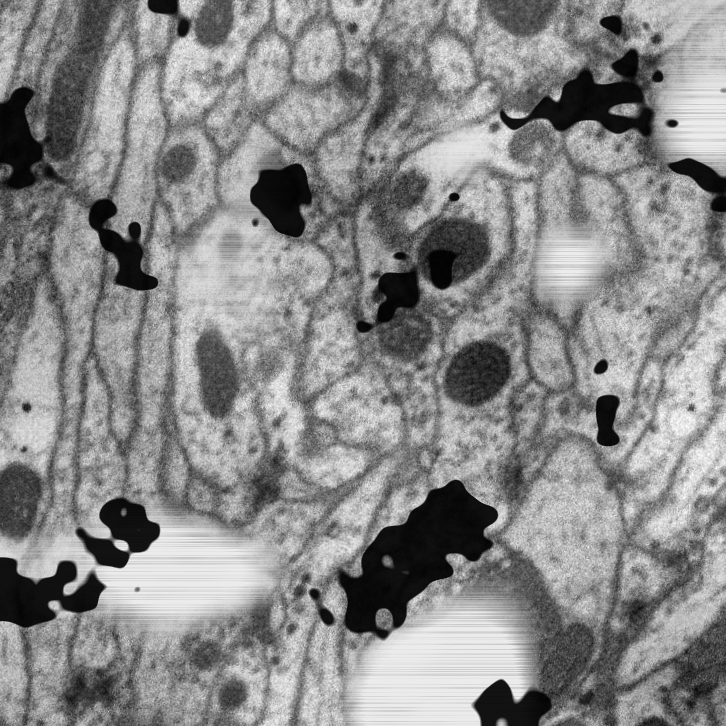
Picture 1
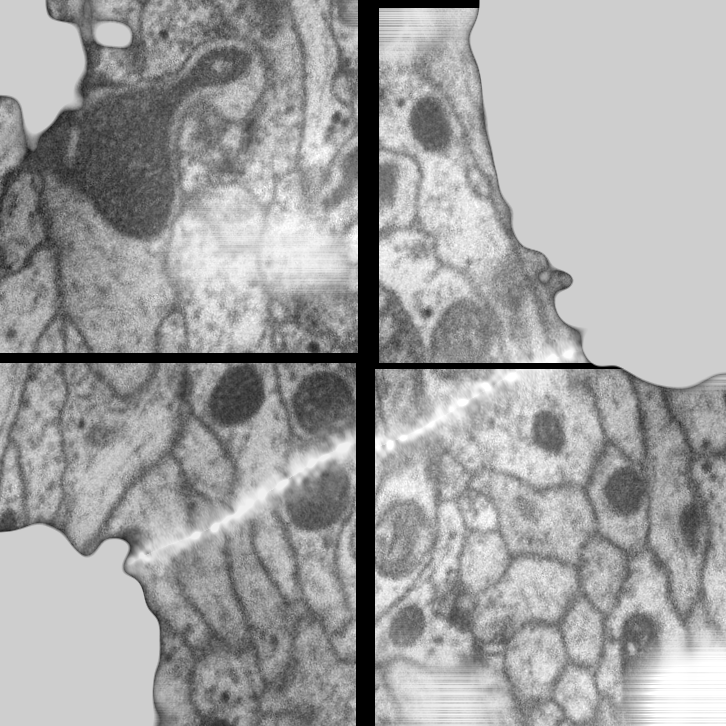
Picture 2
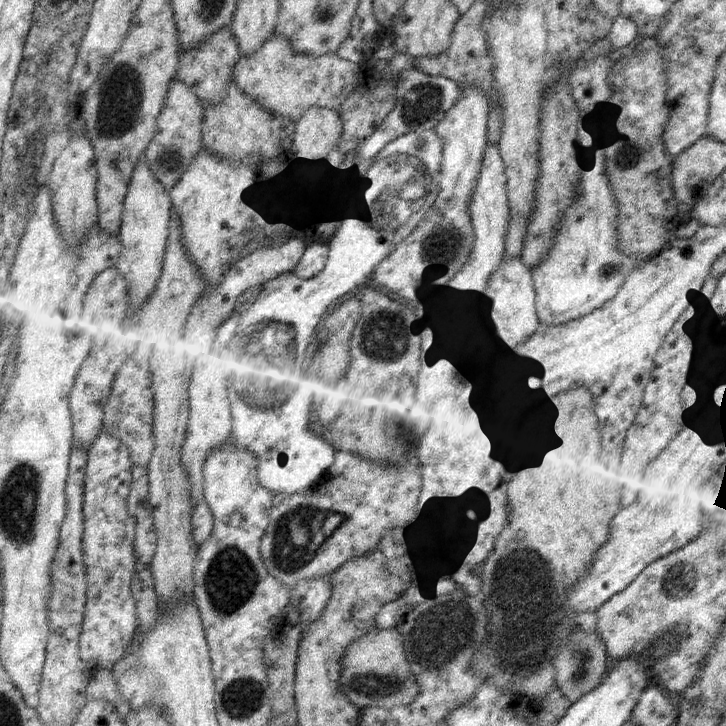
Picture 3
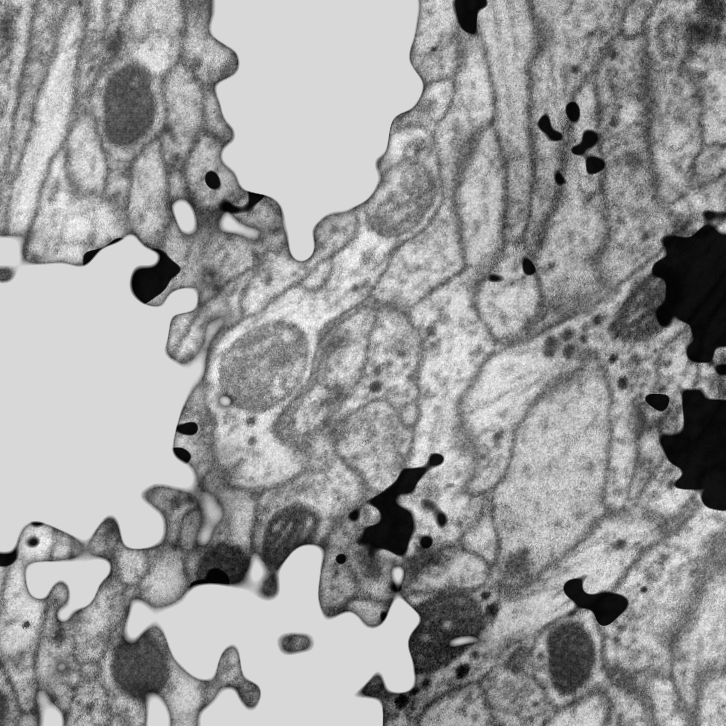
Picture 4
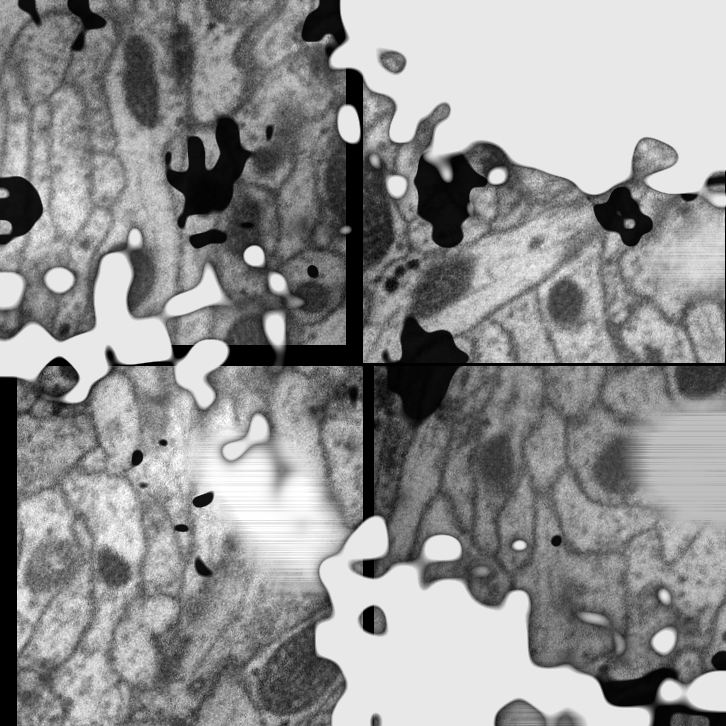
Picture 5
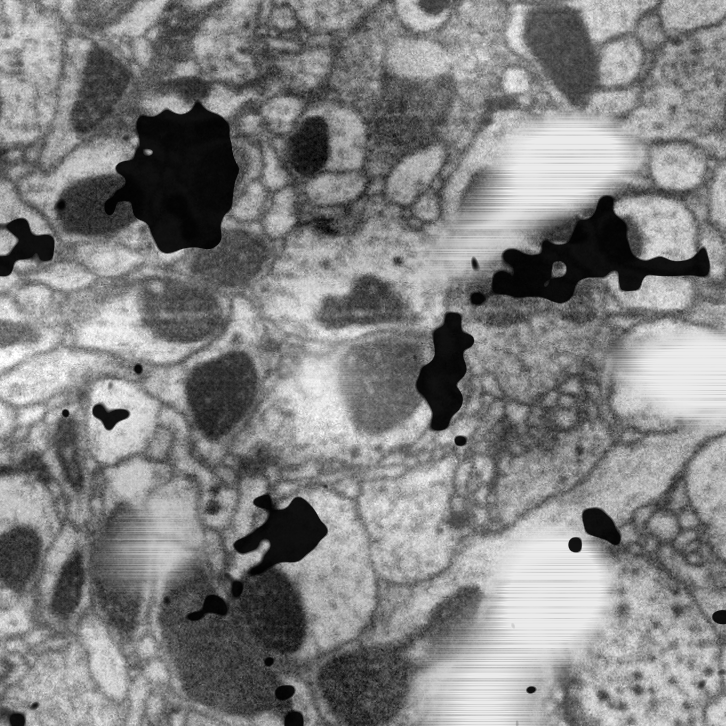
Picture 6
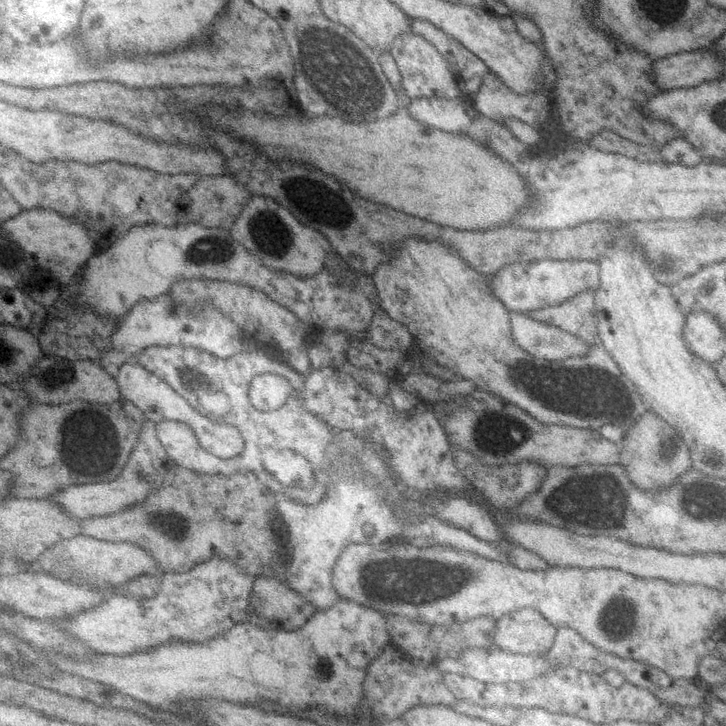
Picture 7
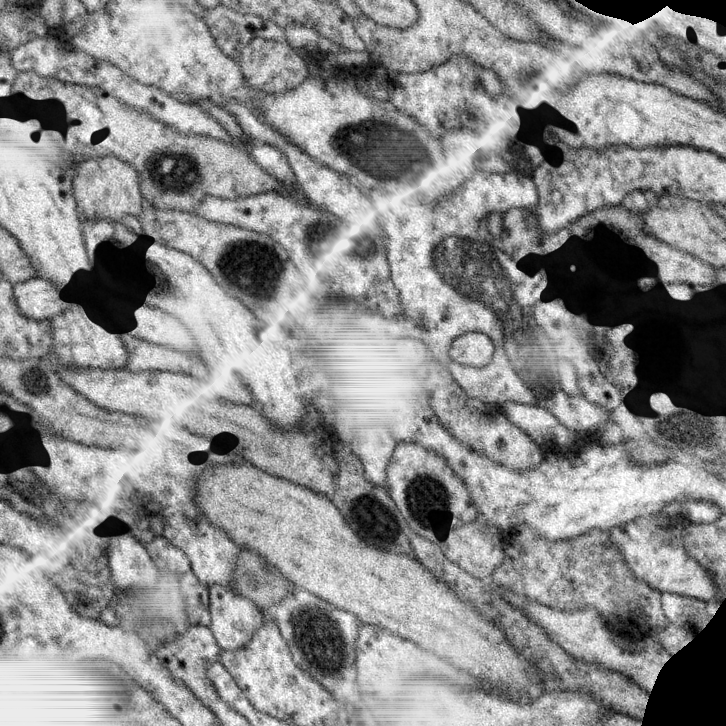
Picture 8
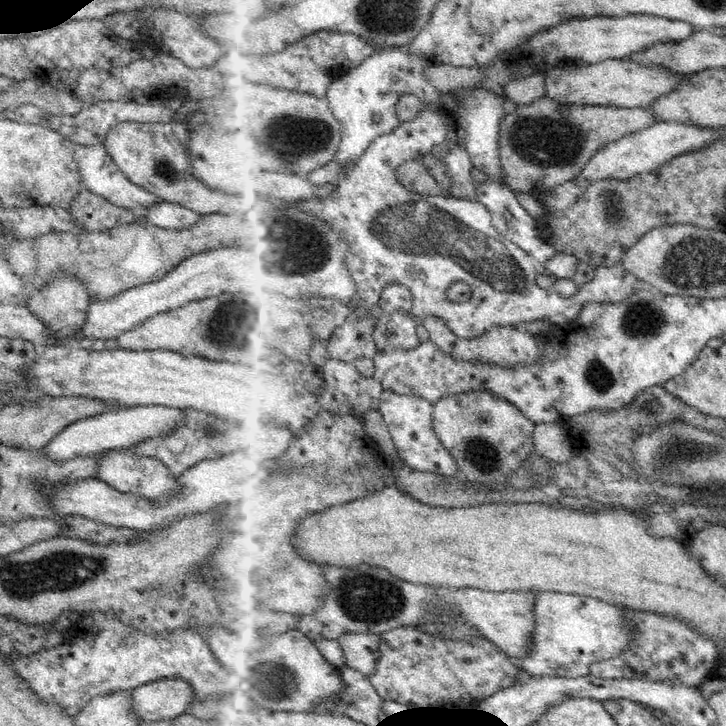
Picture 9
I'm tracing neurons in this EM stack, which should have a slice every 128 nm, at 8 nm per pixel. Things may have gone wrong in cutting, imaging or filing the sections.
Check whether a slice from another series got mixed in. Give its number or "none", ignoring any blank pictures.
6

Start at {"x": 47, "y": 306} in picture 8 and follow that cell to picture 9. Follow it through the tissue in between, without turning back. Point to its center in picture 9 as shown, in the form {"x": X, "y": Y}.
{"x": 120, "y": 430}

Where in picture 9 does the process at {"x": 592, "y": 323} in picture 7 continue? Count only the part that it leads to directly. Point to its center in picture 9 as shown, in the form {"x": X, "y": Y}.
{"x": 200, "y": 438}

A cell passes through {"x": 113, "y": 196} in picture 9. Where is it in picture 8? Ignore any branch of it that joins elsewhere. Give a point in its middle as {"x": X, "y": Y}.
{"x": 450, "y": 281}

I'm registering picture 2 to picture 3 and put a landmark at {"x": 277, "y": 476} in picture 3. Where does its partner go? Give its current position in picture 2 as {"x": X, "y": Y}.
{"x": 422, "y": 239}

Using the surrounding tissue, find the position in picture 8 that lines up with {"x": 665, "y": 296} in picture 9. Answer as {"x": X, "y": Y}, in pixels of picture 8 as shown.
{"x": 664, "y": 448}

